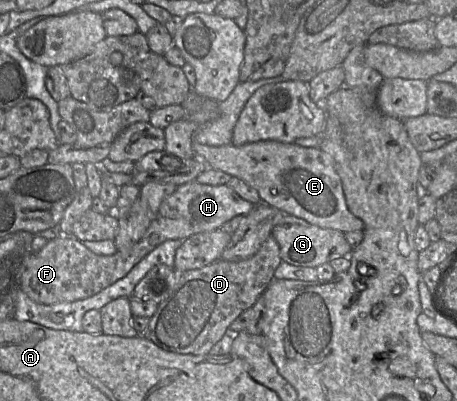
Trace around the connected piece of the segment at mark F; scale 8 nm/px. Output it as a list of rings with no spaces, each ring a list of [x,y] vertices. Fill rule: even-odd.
[[[156,215],[143,237],[129,249],[112,255],[98,255],[72,235],[58,234],[36,253],[30,253],[23,263],[20,289],[37,303],[50,305],[89,298],[126,276],[148,253],[167,240],[185,240],[194,234],[190,223]]]

